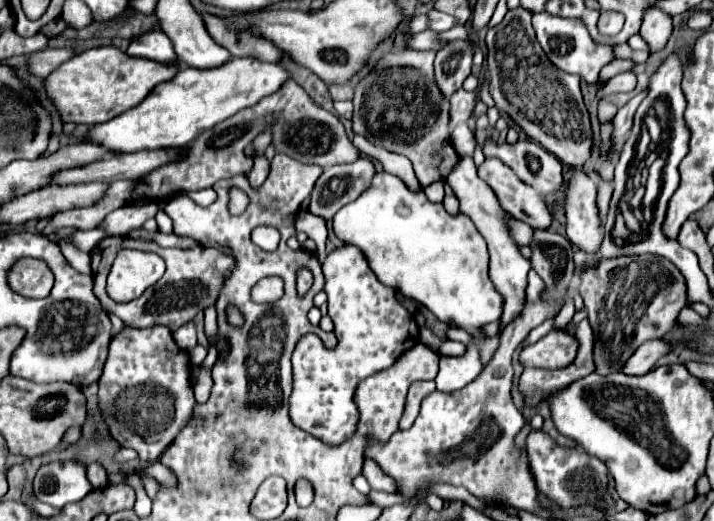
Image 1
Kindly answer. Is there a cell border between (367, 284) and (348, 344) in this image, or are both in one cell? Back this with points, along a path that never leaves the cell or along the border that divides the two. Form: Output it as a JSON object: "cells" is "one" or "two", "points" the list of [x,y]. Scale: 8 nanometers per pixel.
{"cells":"one","points":[[352,326]]}

